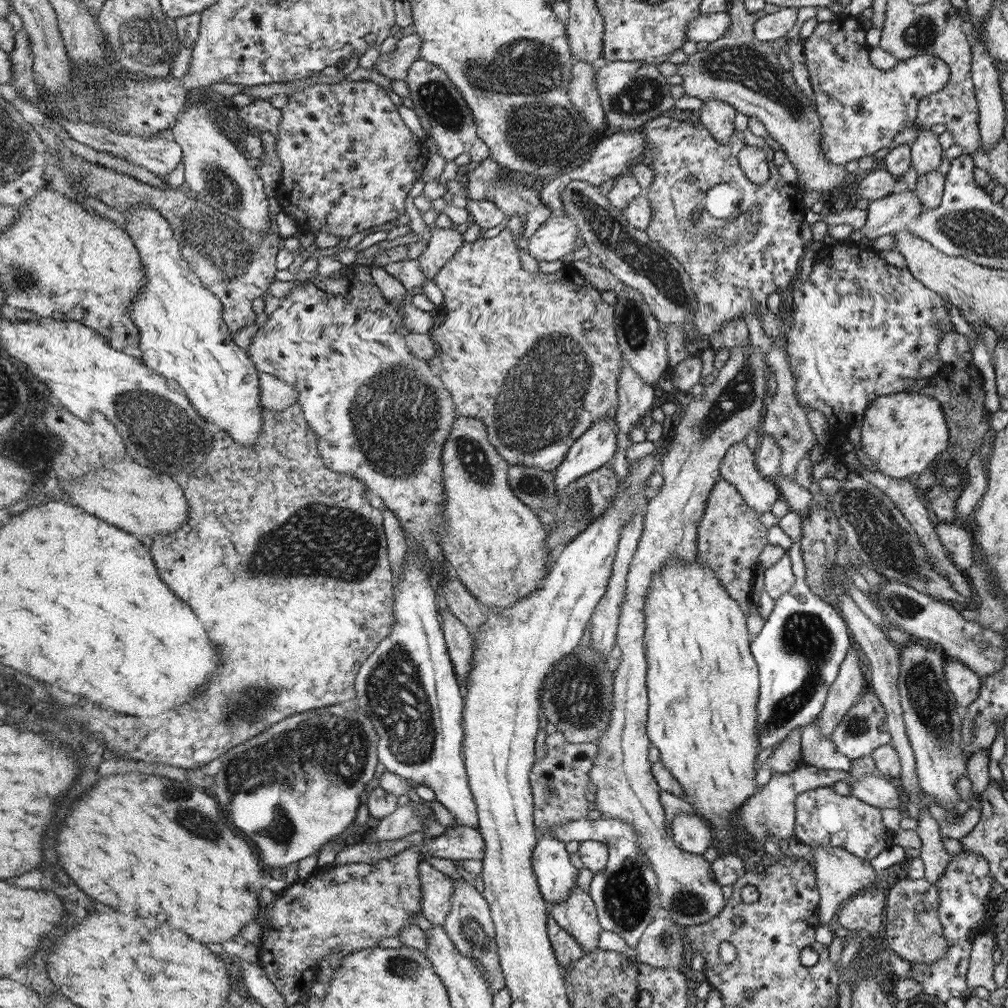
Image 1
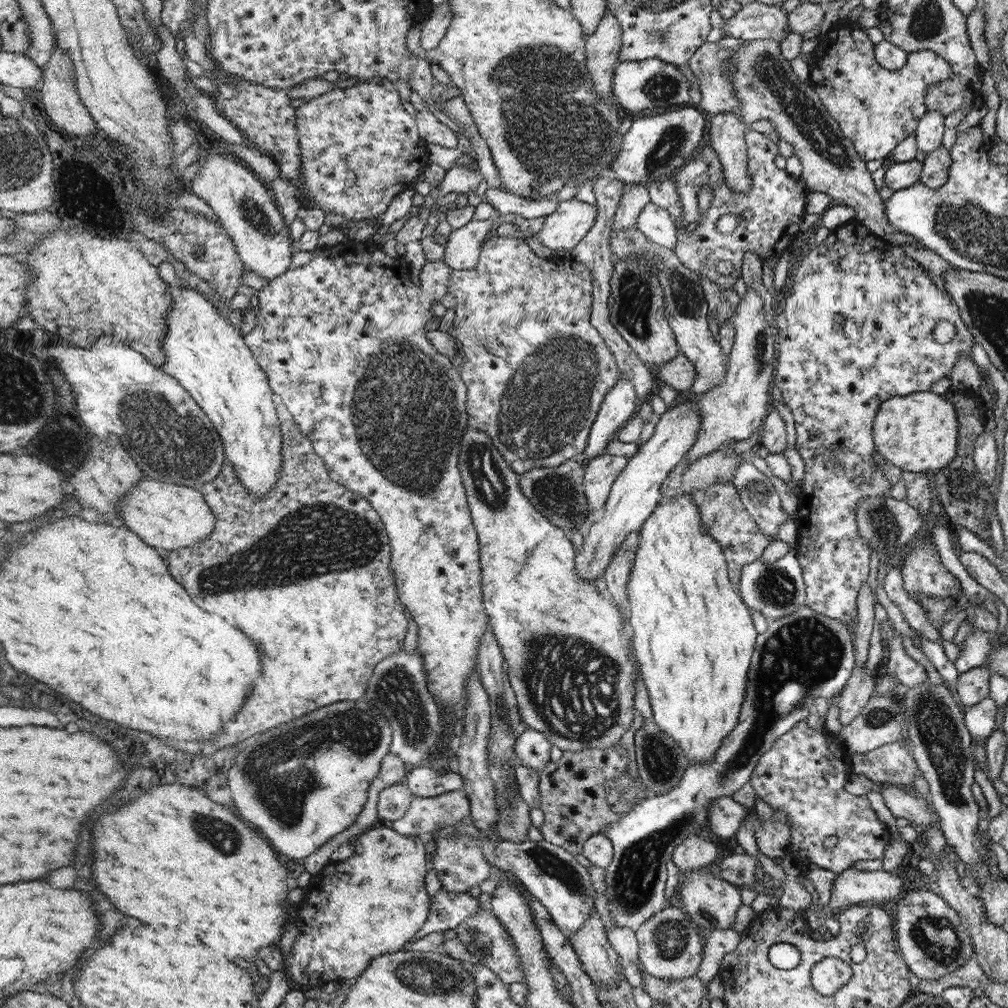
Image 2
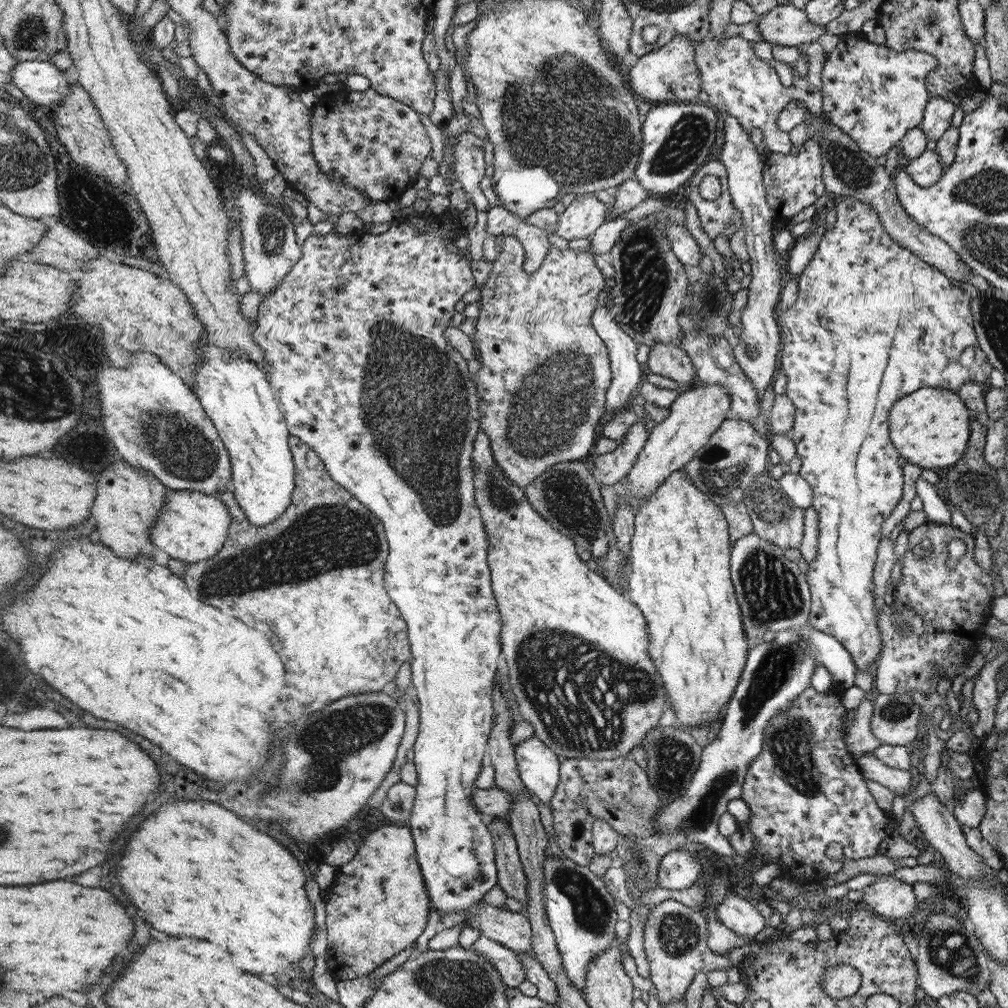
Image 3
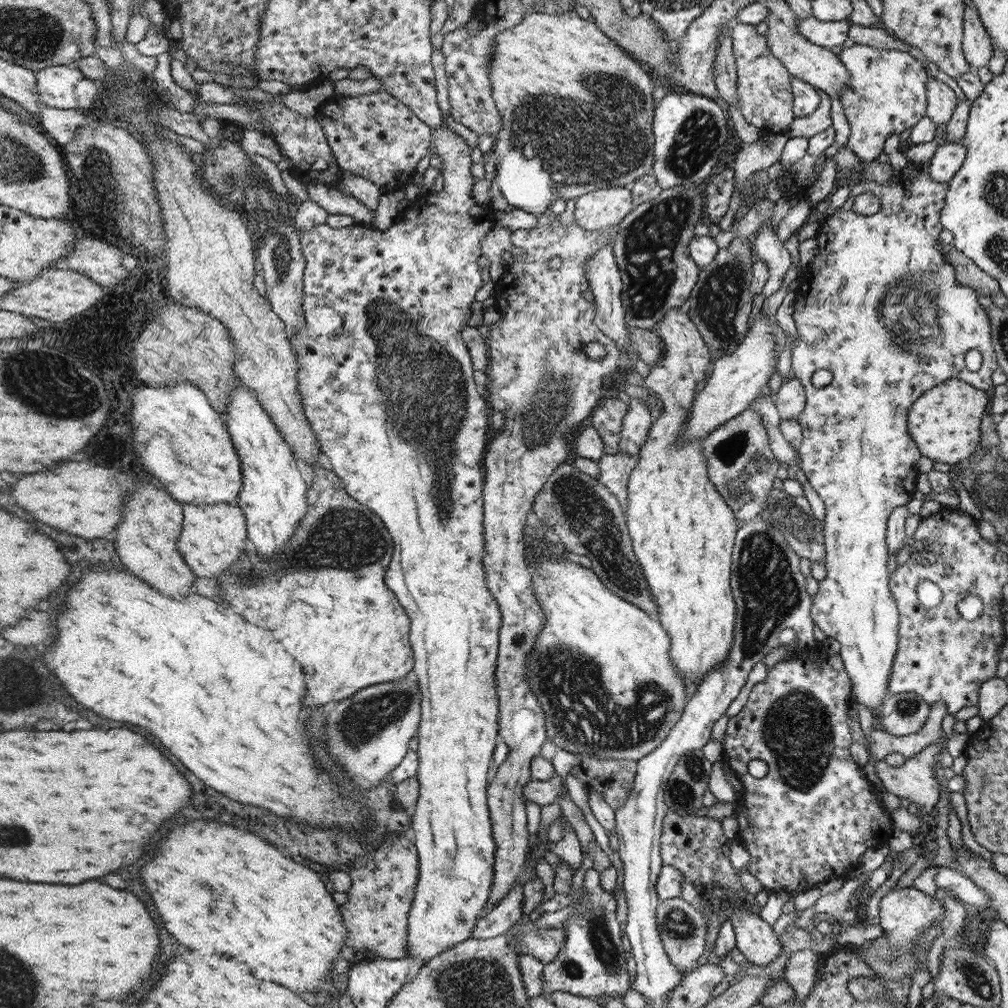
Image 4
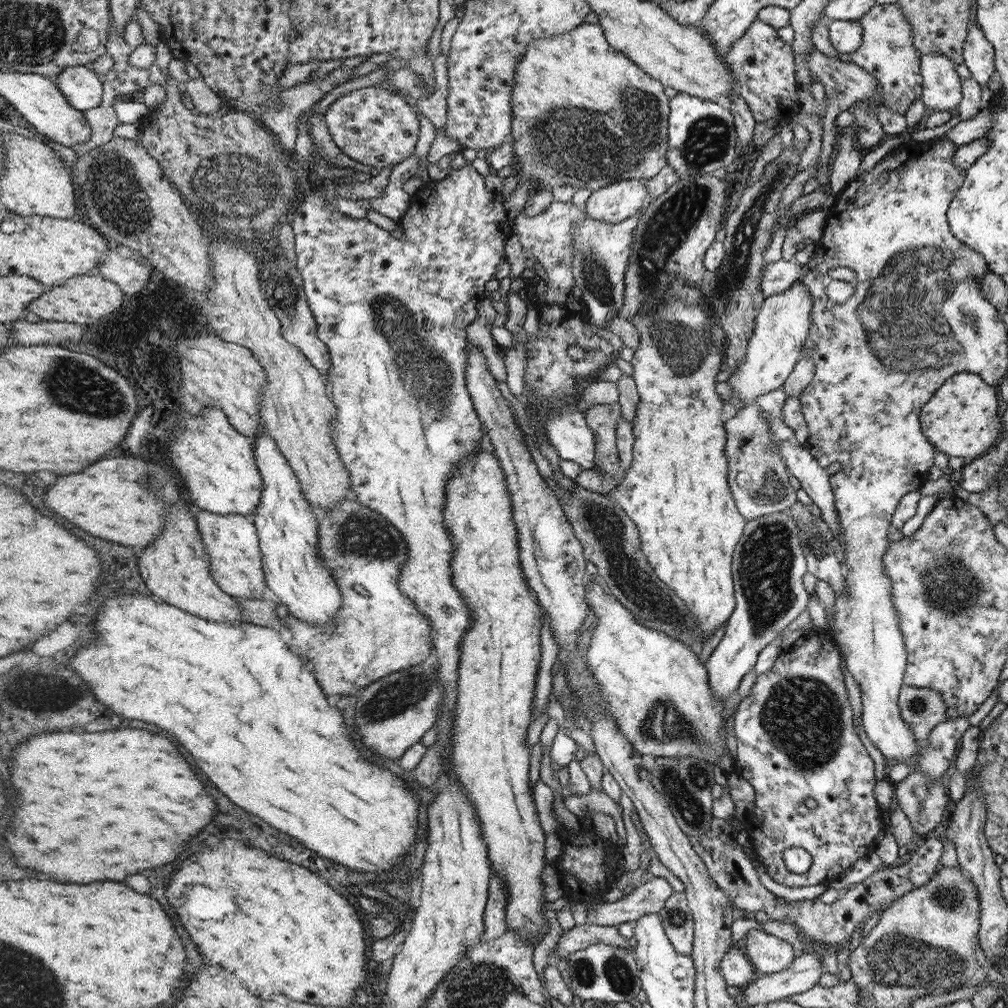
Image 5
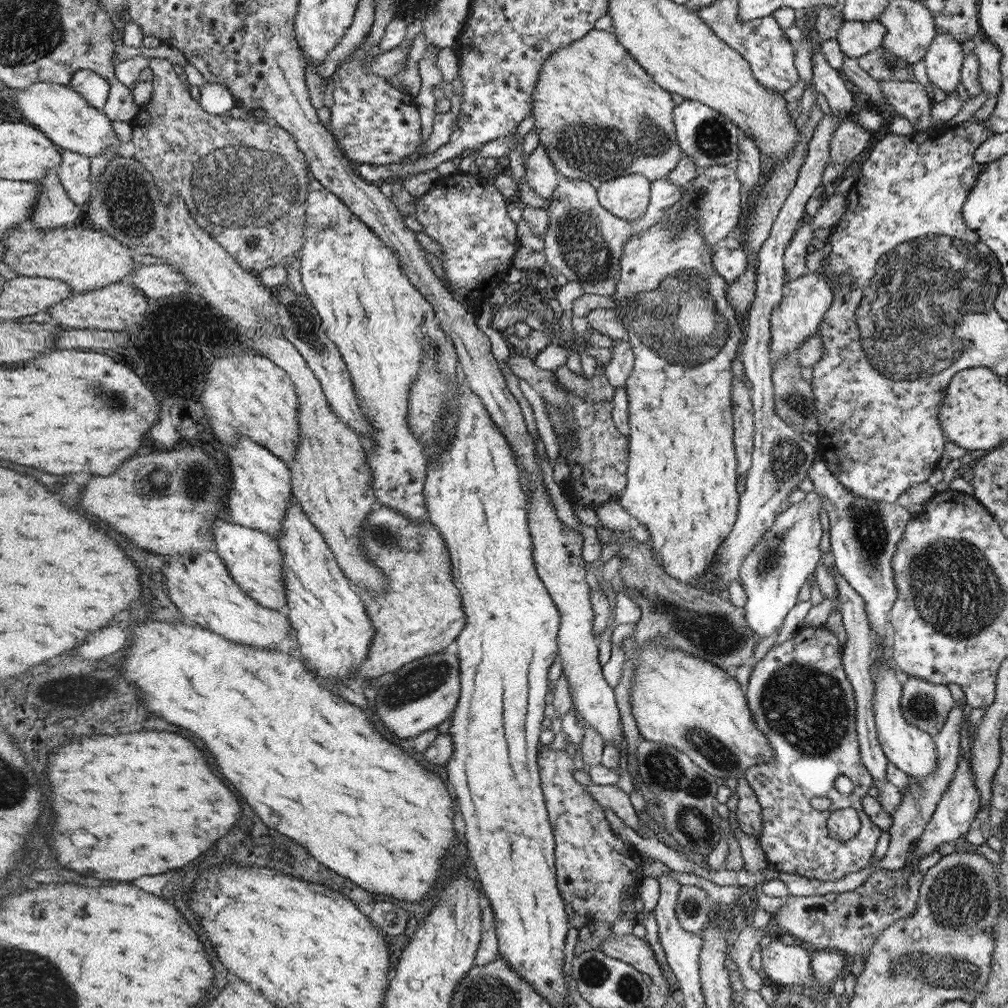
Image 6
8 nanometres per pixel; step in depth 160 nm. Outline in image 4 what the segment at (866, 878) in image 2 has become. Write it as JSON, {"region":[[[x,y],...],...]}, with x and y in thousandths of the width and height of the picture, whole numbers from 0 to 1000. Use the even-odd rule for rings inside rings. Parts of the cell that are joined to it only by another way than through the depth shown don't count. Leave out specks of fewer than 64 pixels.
{"region":[[[906,879],[895,882],[885,881],[875,890],[872,897],[873,919],[877,922],[877,929],[855,938],[852,940],[854,950],[866,962],[868,968],[874,968],[885,974],[891,974],[896,970],[905,971],[912,958],[906,945],[910,944],[908,936],[919,922],[923,922],[925,916],[935,918],[937,904],[929,888],[920,889]]]}

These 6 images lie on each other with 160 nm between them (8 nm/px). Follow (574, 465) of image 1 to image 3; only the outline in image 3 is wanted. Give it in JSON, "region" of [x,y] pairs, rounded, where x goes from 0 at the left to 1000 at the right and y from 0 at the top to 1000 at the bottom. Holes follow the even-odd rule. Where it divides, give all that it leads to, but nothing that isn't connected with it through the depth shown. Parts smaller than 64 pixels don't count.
{"region":[[[603,303],[594,305],[591,312],[588,312],[588,323],[592,331],[596,333],[602,341],[608,358],[608,383],[605,383],[604,390],[601,391],[601,409],[606,414],[609,410],[623,406],[629,393],[633,390],[637,379],[640,377],[635,365],[635,360],[631,356],[633,340],[624,335],[615,323],[609,319],[609,312],[603,308]]]}

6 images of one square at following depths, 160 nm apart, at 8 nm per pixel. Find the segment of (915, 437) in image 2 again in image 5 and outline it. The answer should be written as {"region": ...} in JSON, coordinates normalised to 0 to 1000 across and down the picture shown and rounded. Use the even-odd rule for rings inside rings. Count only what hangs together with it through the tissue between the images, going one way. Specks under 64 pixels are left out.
{"region":[[[951,370],[938,377],[935,384],[927,390],[927,393],[915,404],[912,416],[915,429],[921,434],[923,442],[927,446],[941,453],[954,453],[963,457],[978,449],[986,439],[990,438],[995,431],[995,419],[993,418],[993,401],[990,384],[978,382],[978,379],[966,370]]]}

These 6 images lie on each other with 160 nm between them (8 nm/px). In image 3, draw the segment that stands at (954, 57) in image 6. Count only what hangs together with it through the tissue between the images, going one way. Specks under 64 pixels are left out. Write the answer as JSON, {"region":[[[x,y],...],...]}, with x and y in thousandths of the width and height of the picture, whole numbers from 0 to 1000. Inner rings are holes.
{"region":[[[922,96],[917,109],[916,120],[913,123],[921,140],[931,139],[939,130],[948,107],[948,103],[942,98]]]}

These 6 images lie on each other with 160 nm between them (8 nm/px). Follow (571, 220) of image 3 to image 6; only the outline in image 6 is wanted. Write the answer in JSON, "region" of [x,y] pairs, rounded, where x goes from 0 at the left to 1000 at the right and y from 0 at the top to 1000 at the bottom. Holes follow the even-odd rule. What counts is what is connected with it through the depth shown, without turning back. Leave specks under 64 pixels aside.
{"region":[[[636,173],[599,180],[592,188],[595,202],[613,216],[629,220],[642,209],[647,181]]]}

